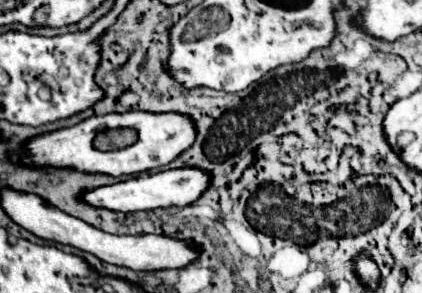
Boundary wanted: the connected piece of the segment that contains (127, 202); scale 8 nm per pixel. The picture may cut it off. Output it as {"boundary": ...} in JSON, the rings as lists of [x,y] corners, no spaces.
{"boundary":[[[176,168],[164,170],[158,174],[144,174],[126,182],[118,182],[112,186],[102,186],[84,194],[84,200],[98,208],[108,208],[114,212],[136,212],[136,210],[154,210],[154,208],[170,208],[170,206],[188,206],[194,204],[204,190],[210,186],[210,174],[200,168]]]}

